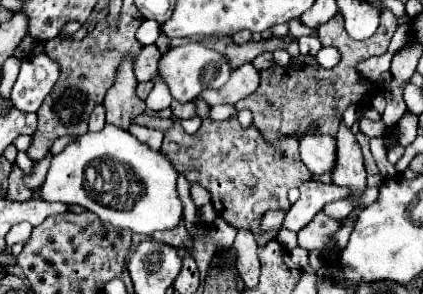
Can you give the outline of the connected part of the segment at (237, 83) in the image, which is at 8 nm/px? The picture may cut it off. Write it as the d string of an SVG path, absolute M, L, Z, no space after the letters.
M244 64L236 70L232 70L230 80L226 82L226 86L218 88L218 90L204 90L204 94L200 94L210 106L216 104L236 104L238 100L250 96L256 92L260 82L258 70L252 64Z

